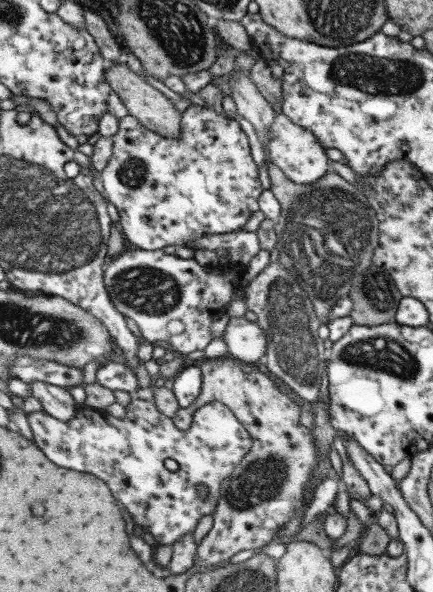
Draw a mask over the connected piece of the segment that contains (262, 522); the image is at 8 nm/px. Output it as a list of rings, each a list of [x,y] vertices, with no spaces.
[[[227,356],[218,359],[208,359],[200,364],[201,387],[196,399],[186,408],[179,408],[173,416],[174,426],[178,430],[186,430],[190,426],[193,412],[203,404],[219,402],[225,404],[246,429],[251,439],[251,447],[246,455],[235,466],[235,469],[219,486],[219,495],[212,509],[212,526],[195,545],[193,566],[211,567],[214,564],[227,562],[240,550],[261,548],[273,540],[277,530],[298,510],[304,509],[305,496],[312,493],[321,480],[311,482],[311,474],[317,463],[318,451],[313,444],[311,430],[298,423],[300,409],[295,403],[278,391],[274,383],[260,371],[254,369],[249,373],[243,372],[238,365],[240,361]]]

